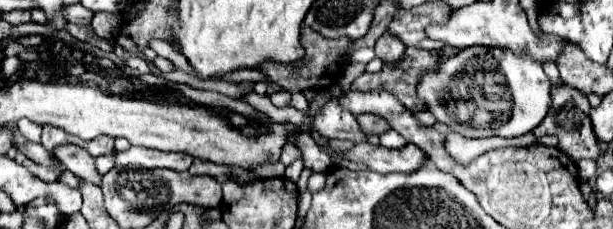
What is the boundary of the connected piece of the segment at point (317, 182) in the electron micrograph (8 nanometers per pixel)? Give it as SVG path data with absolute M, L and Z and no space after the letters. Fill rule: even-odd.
M313 172L308 180L307 188L314 194L324 188L325 184L325 173Z

